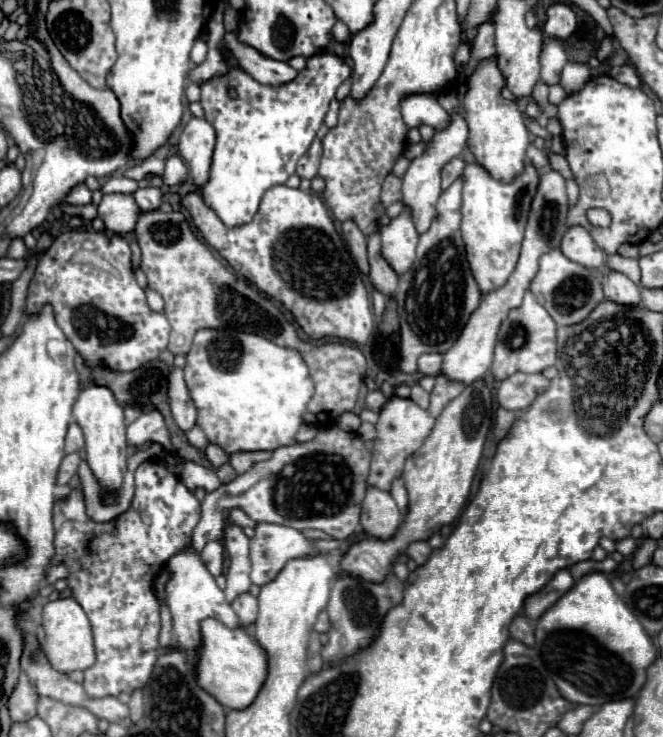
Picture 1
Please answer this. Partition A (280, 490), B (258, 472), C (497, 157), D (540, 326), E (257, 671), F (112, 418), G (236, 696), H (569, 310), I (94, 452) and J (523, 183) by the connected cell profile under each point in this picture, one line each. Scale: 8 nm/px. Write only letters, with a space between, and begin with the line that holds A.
A B
C
D
E G
F I
H
J

